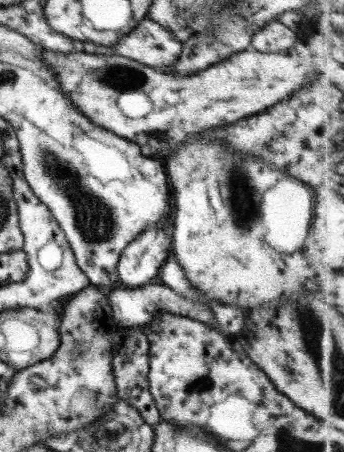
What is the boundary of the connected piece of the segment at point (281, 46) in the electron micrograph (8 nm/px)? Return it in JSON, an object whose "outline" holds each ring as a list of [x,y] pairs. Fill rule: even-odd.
{"outline":[[[276,19],[267,22],[251,36],[250,46],[258,52],[287,52],[295,45],[296,34]]]}

